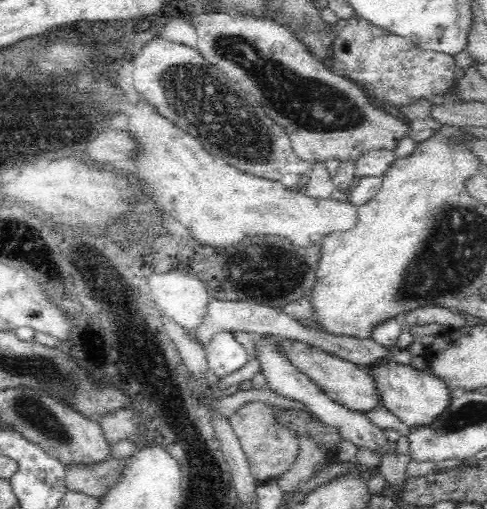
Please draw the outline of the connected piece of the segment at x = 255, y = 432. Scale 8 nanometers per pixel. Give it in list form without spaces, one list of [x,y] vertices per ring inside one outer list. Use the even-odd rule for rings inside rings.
[[[252,401],[243,404],[229,418],[229,423],[240,441],[241,451],[248,461],[250,472],[257,485],[266,484],[270,480],[277,481],[296,464],[296,458],[300,452],[298,433],[280,422],[282,412],[284,409],[278,406]]]

